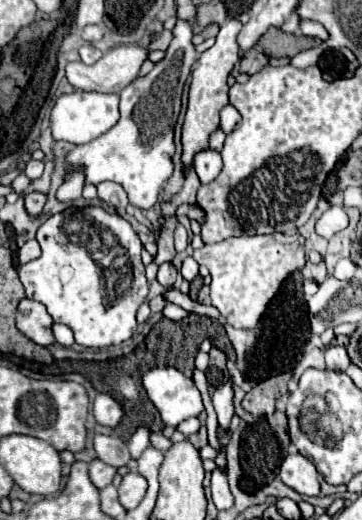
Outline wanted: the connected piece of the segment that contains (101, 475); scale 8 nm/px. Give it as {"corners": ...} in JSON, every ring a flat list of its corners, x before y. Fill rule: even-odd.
{"corners":[[93,460,93,462,89,464,89,476,91,476,91,482,93,482,99,490,111,484,115,472,117,472,117,470,115,470,113,466,109,466,109,464,101,462,101,460]]}

